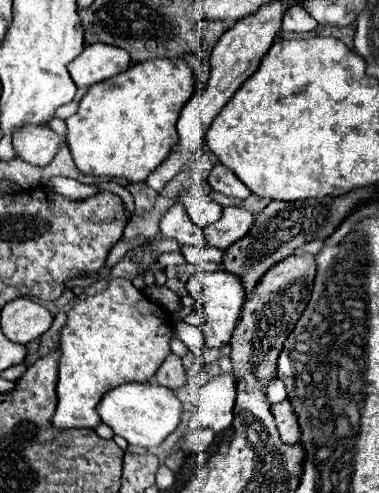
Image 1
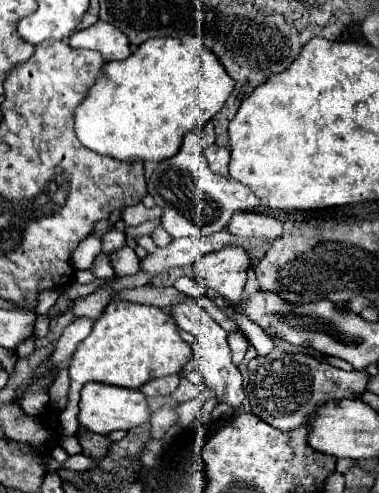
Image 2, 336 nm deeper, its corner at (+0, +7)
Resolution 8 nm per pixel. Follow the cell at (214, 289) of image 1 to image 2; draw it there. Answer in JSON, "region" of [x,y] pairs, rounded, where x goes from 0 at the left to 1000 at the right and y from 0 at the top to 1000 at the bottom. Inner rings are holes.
{"region":[[[591,501],[570,513],[528,521],[507,538],[515,562],[544,586],[565,586],[602,615],[639,611],[639,586],[649,578],[649,550],[660,521],[639,501]]]}

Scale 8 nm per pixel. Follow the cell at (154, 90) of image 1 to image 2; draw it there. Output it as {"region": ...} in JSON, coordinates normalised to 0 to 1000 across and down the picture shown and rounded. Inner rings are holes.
{"region":[[[491,71],[480,79],[422,75],[380,83],[343,116],[274,132],[243,176],[195,225],[201,278],[216,294],[317,327],[433,327],[470,310],[491,270],[528,262],[591,217],[591,205],[617,181],[617,164],[522,75]]]}

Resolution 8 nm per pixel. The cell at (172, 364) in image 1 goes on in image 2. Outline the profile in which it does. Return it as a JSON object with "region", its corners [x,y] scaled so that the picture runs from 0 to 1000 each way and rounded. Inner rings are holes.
{"region":[[[438,761],[438,765],[417,765],[417,769],[401,769],[391,777],[380,777],[369,785],[369,793],[391,805],[406,805],[406,801],[449,801],[459,797],[459,789],[470,785],[470,769],[475,761]]]}

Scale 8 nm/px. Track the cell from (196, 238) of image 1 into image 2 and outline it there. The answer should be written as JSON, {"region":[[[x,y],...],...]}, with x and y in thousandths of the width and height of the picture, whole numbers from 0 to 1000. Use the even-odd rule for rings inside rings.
{"region":[[[364,412],[364,416],[348,416],[348,420],[332,420],[332,424],[327,424],[322,448],[327,448],[332,456],[369,456],[369,452],[380,452],[385,444],[422,444],[422,436],[427,436],[427,424],[422,424],[417,416],[401,420],[401,424],[391,424],[391,420],[380,420],[375,412]]]}

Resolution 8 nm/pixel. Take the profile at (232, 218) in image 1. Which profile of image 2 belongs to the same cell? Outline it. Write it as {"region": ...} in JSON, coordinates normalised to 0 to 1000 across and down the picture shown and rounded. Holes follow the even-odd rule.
{"region":[[[633,428],[612,440],[602,469],[633,481],[739,481],[749,473],[749,452],[691,432],[665,432],[665,428]]]}

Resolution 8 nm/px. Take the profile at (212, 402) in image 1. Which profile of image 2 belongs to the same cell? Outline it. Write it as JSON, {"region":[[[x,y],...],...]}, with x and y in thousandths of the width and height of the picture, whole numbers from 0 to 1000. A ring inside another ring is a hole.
{"region":[[[480,611],[470,619],[454,623],[454,639],[464,647],[464,659],[496,675],[507,675],[522,692],[522,708],[512,716],[512,724],[496,732],[501,744],[512,744],[533,765],[538,765],[538,781],[565,797],[565,805],[580,817],[602,817],[612,826],[639,826],[644,813],[644,785],[639,785],[639,761],[628,753],[628,744],[612,736],[612,716],[607,704],[596,696],[596,671],[517,615],[517,611]]]}

